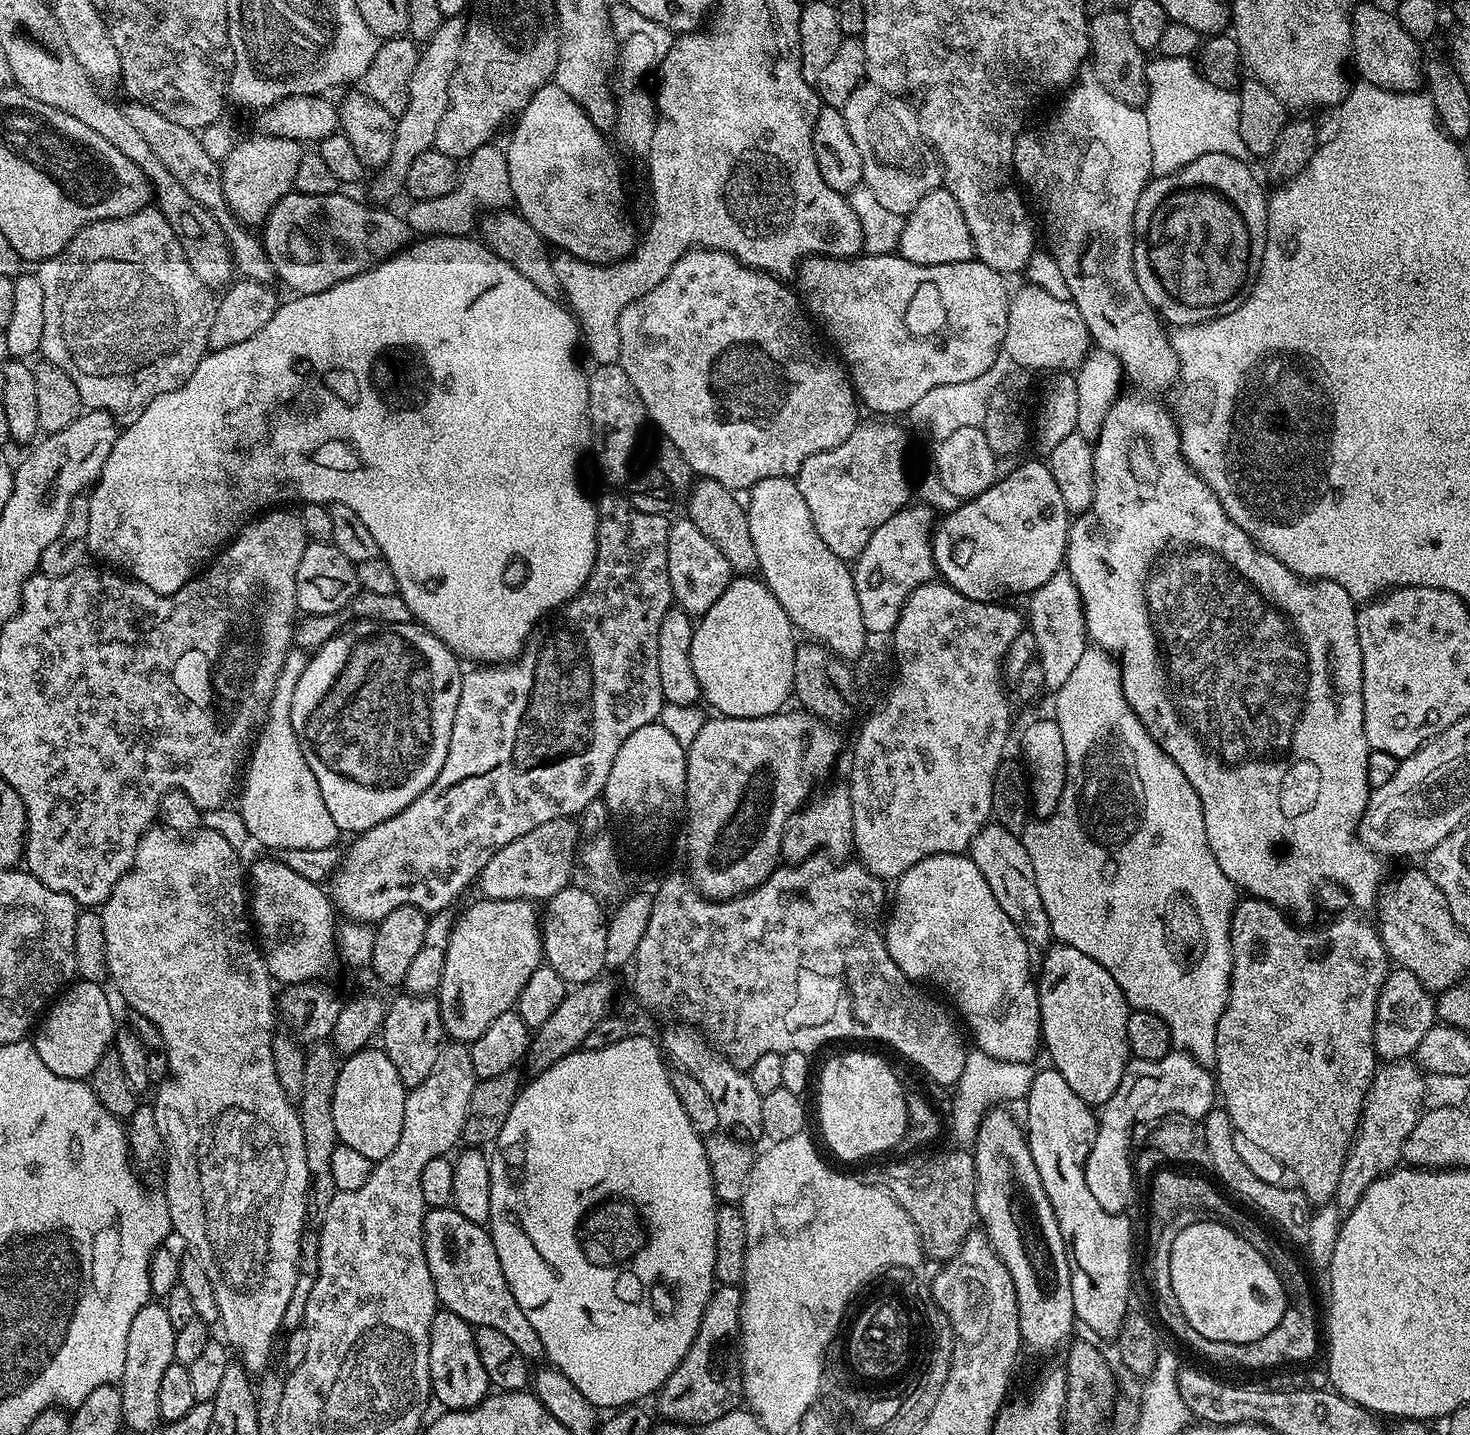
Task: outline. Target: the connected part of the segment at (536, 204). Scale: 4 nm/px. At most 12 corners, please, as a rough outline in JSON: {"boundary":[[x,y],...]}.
{"boundary":[[555,82],[506,144],[515,207],[592,264],[631,256],[605,133]]}

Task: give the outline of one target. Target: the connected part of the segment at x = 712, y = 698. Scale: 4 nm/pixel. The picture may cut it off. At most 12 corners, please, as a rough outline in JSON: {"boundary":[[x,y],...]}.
{"boundary":[[744,574],[699,617],[690,662],[722,716],[793,695],[798,643]]}

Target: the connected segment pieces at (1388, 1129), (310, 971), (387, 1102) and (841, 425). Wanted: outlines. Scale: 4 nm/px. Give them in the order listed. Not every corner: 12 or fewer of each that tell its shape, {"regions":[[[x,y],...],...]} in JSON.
{"regions":[[[1388,1062],[1364,1099],[1334,1202],[1358,1206],[1401,1163],[1425,1073]],[[273,857],[250,866],[269,976],[311,983],[338,956],[327,891]],[[376,1046],[334,1086],[341,1144],[373,1162],[402,1134],[408,1093]],[[691,248],[619,365],[697,477],[795,477],[861,419],[797,293]]]}

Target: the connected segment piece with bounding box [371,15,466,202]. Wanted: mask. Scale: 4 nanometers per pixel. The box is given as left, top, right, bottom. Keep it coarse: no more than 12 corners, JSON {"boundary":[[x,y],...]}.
{"boundary":[[441,19],[420,48],[392,153],[373,201],[404,192],[406,170],[435,145],[466,20]]}

